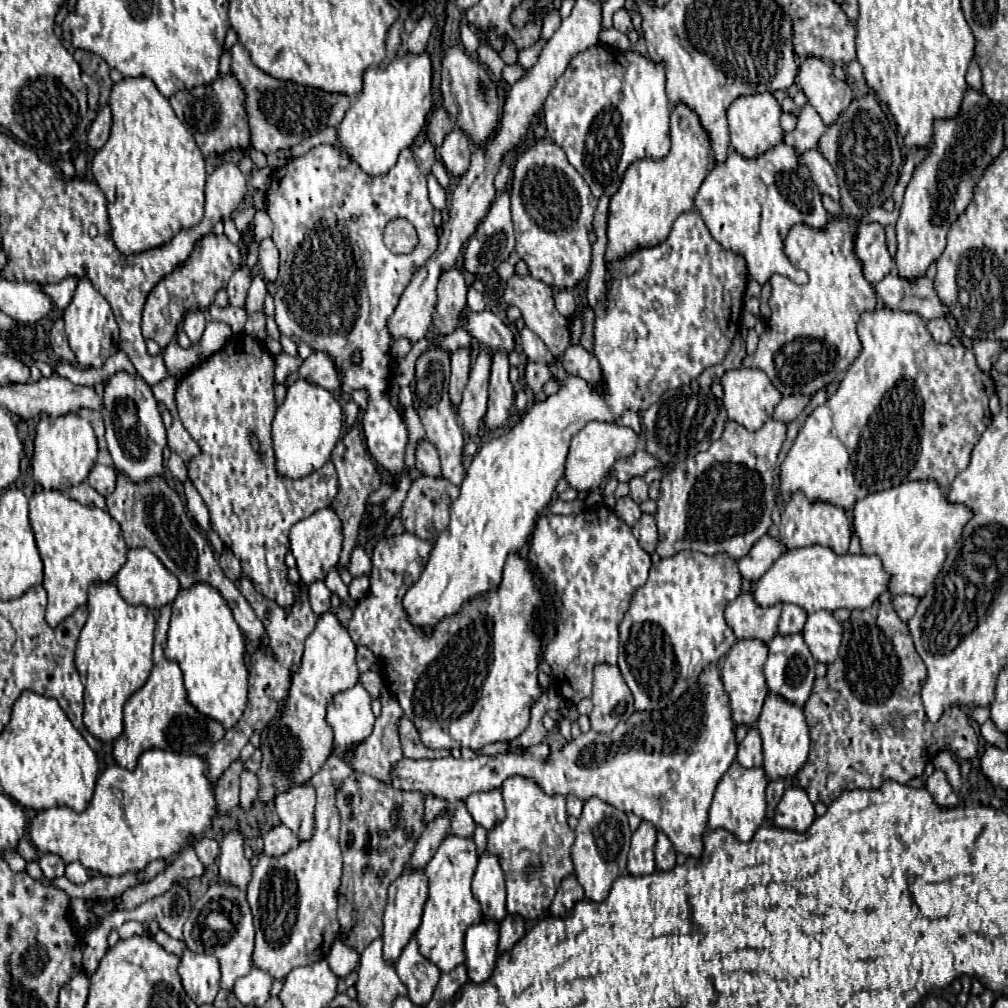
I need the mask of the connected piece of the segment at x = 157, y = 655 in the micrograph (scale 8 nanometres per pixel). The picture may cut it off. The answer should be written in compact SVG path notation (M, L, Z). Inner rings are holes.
M171 605L161 607L161 615L155 625L153 671L151 671L147 683L139 691L135 691L125 703L123 733L119 735L119 739L113 745L113 757L125 769L133 769L137 765L139 755L145 749L153 749L153 747L173 751L173 753L181 751L181 753L193 753L193 755L205 757L207 751L211 749L211 745L221 741L221 737L225 735L225 727L219 721L213 721L211 717L197 713L197 709L193 709L193 705L189 705L177 661L169 661L163 655L165 641L167 641L167 629L169 629L169 617L171 617Z

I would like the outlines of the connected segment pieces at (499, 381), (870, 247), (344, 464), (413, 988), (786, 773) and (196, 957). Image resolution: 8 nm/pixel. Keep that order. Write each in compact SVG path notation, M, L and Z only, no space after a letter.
M493 351L491 365L491 383L489 383L489 407L483 417L483 423L489 431L503 427L513 409L513 385L509 381L509 361L501 351Z
M861 223L855 237L855 251L863 263L863 273L871 283L881 281L889 273L889 251L885 243L885 227L879 223Z
M355 423L347 433L345 437L335 445L335 451L331 453L331 461L335 463L335 469L337 469L337 477L339 477L339 493L335 497L335 501L331 503L331 507L337 511L337 515L341 517L343 521L343 551L341 551L341 557L339 557L339 563L337 563L337 569L347 569L349 565L349 557L351 557L351 551L355 549L357 545L357 531L359 531L359 523L361 523L361 517L365 513L365 505L367 505L367 497L379 489L381 485L381 473L377 471L377 465L375 461L371 459L367 447L363 445L363 435L361 435L361 425Z
M415 935L409 939L405 949L401 951L401 957L397 959L395 967L397 967L397 975L409 989L411 1001L417 1005L427 1005L441 977L441 971L429 959L421 957Z
M769 693L763 705L763 711L757 721L757 729L763 739L763 755L765 755L765 773L769 779L793 779L795 773L805 765L809 753L809 725L803 715L803 707L785 701L781 695Z
M185 951L179 965L179 975L187 995L197 1003L213 1003L215 995L219 993L221 973L217 965L217 957L201 955L193 951Z

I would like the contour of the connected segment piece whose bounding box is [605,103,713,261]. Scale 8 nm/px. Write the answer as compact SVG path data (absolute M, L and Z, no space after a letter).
M675 105L671 111L671 151L663 159L641 159L633 161L625 171L619 191L611 197L609 225L607 225L607 261L621 259L639 247L651 247L669 235L673 221L693 209L693 197L705 179L713 151L709 135L701 129L701 121L687 105Z

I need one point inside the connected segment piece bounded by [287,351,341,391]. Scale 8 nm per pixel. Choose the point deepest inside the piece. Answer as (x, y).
(319, 369)

